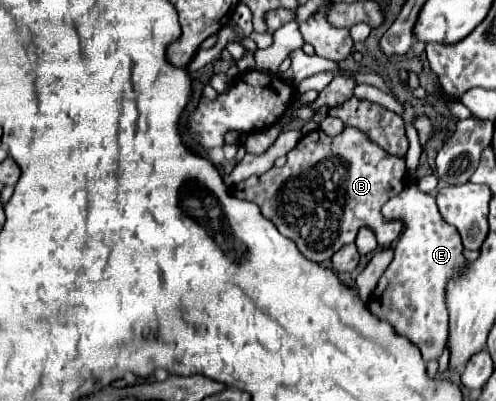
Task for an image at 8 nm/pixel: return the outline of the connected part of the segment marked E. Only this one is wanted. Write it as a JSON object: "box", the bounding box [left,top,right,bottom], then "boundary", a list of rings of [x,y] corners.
{"box":[368,186,468,362],"boundary":[[[404,186],[404,190],[384,204],[382,214],[386,218],[404,214],[404,230],[394,246],[394,260],[380,276],[376,290],[368,300],[368,310],[380,320],[390,322],[398,334],[414,342],[420,348],[424,362],[438,360],[448,338],[446,286],[452,278],[460,278],[468,266],[468,260],[462,254],[460,234],[456,234],[454,226],[444,222],[436,200],[416,186]]]}

